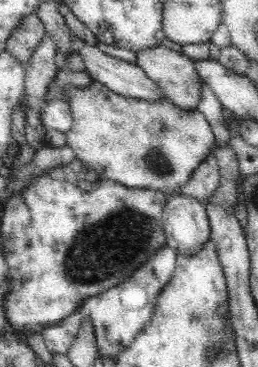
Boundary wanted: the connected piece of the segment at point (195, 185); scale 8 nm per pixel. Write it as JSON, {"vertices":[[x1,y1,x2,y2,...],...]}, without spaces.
{"vertices":[[213,149,210,155,192,173,190,180,180,187,178,193,206,201,216,191,220,183,220,168,217,166]]}

